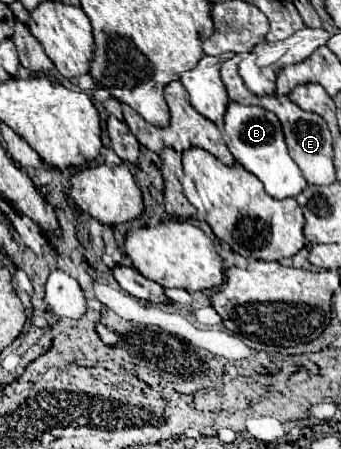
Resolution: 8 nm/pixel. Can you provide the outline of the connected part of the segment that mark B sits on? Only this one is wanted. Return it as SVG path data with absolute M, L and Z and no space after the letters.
M229 103L225 113L225 135L231 141L231 153L239 165L243 165L247 171L251 171L263 185L265 191L273 199L287 199L297 197L305 187L307 181L297 167L297 163L289 157L283 131L279 125L279 119L255 105L241 105L241 103Z

